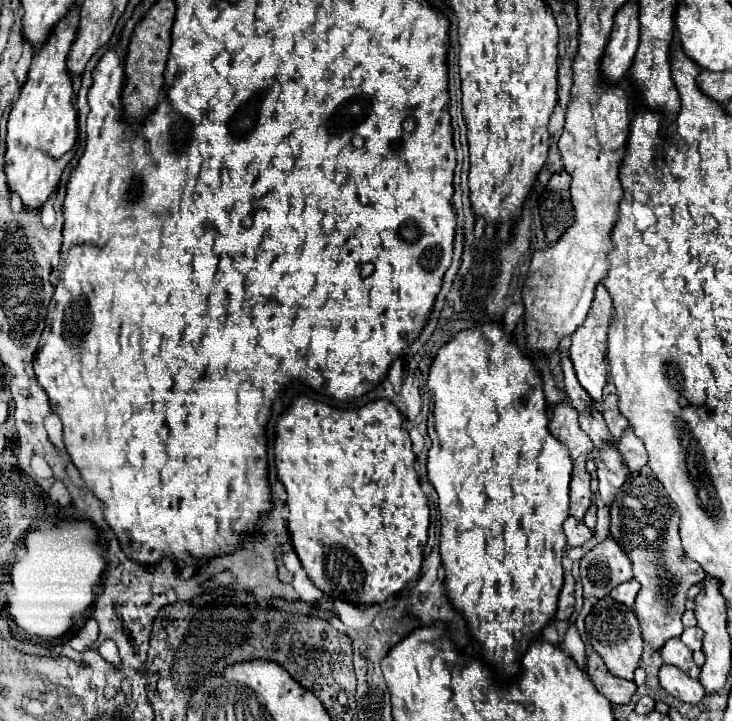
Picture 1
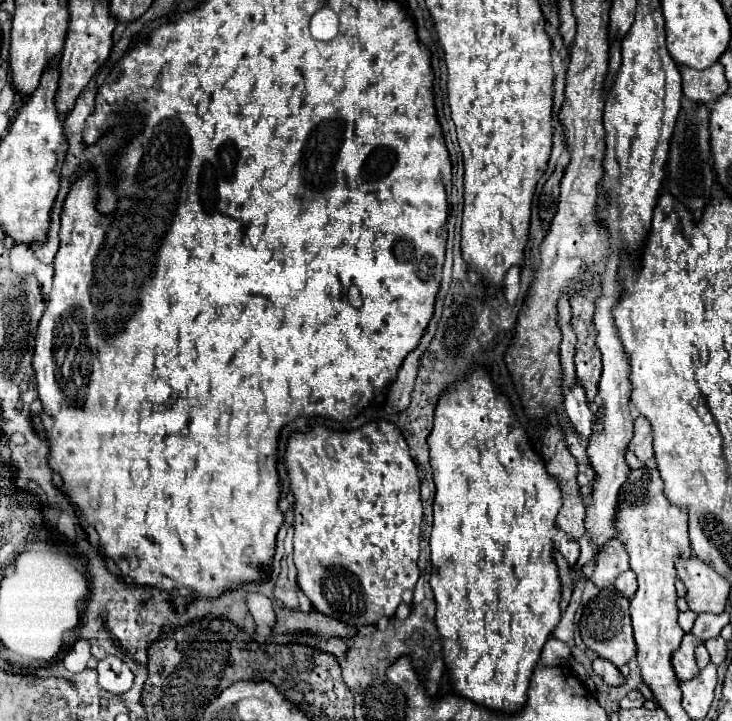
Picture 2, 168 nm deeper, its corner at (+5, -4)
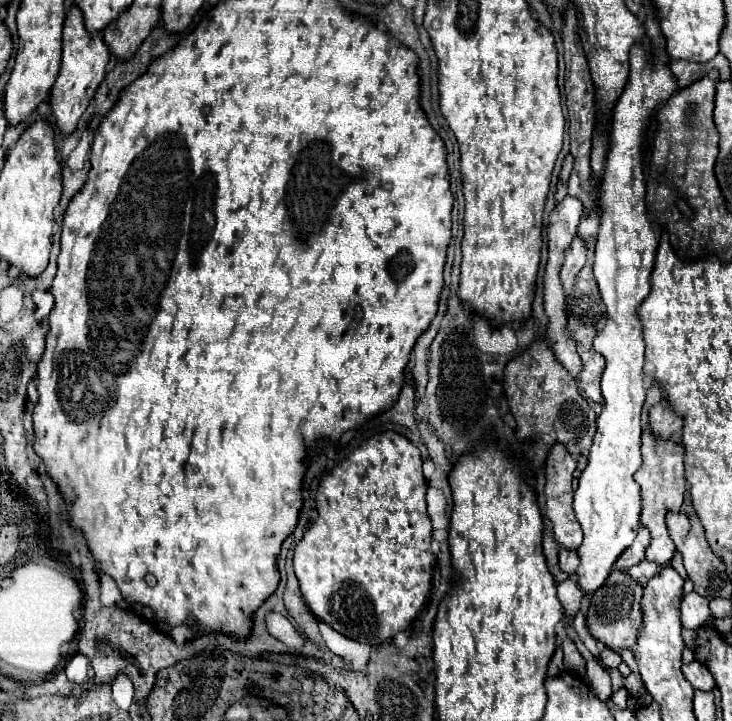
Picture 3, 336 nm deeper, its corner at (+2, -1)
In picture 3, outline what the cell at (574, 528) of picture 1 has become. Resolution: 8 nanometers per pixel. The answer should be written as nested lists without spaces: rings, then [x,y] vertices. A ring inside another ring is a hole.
[[[562,548],[560,550],[560,568],[562,568],[562,572],[572,576],[578,568],[578,554],[574,550],[564,550]]]

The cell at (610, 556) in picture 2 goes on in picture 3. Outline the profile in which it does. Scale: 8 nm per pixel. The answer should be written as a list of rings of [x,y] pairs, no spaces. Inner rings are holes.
[[[640,526],[634,544],[622,552],[622,556],[616,560],[614,568],[618,568],[618,570],[630,570],[632,566],[640,564],[642,556],[646,556],[646,544],[650,544],[650,530],[646,530],[644,526]]]

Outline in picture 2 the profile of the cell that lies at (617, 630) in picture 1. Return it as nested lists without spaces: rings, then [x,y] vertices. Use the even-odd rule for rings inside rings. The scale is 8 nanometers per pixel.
[[[601,589],[599,595],[585,605],[583,617],[579,621],[581,639],[587,645],[587,649],[595,651],[599,657],[611,661],[617,669],[621,669],[625,663],[635,657],[635,639],[631,629],[631,615],[629,615],[629,601],[611,589]]]

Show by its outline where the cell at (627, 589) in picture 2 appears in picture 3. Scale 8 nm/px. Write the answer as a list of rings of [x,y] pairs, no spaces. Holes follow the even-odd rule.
[[[642,560],[638,566],[632,566],[628,570],[628,574],[634,580],[638,580],[640,584],[646,584],[646,580],[650,580],[650,578],[654,578],[658,574],[658,564],[650,564],[648,560]]]

